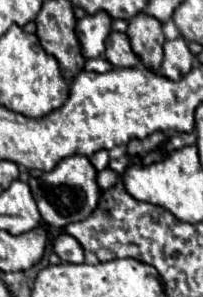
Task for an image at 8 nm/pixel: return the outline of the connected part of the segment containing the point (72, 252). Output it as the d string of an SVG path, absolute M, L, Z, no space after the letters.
M61 233L55 239L53 251L61 257L61 261L67 261L67 263L83 263L83 253L85 251L83 251L81 243L75 237L71 237L71 235Z

